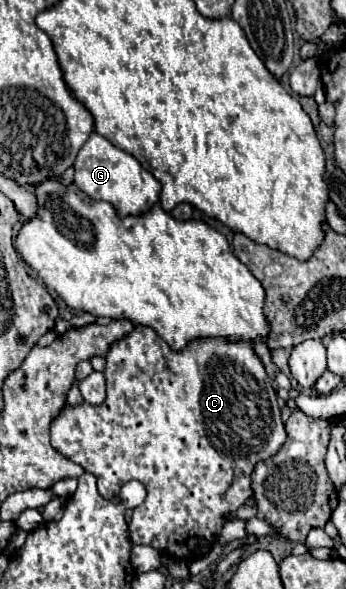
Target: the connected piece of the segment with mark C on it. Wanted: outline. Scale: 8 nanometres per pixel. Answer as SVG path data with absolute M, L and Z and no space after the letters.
M137 324L125 338L113 342L107 354L107 368L105 368L105 378L107 378L107 398L99 406L89 406L89 404L79 404L79 406L65 406L61 414L53 420L51 424L51 444L55 450L59 450L63 456L69 460L77 462L83 466L87 472L95 474L97 478L97 488L103 498L113 498L117 490L129 480L139 480L147 488L147 498L141 506L137 506L131 514L129 522L129 534L133 544L147 544L157 550L167 552L171 558L181 558L181 560L193 560L197 554L197 546L211 546L217 542L217 532L219 528L227 522L225 514L235 512L239 506L245 504L247 498L251 498L251 472L259 460L271 458L285 442L285 426L281 422L281 412L277 406L277 394L271 386L271 378L265 372L265 366L261 364L259 356L255 354L253 346L247 342L225 342L225 338L195 338L189 342L189 346L181 352L173 352L159 334L149 328Z

